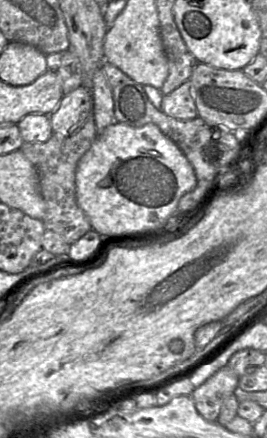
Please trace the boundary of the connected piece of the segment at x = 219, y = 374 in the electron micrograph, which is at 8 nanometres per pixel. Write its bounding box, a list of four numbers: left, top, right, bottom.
[191,366,239,422]

